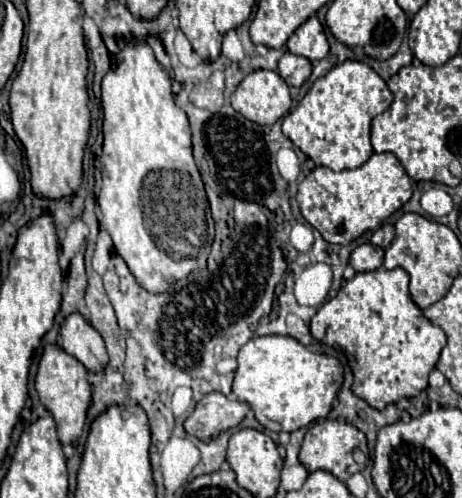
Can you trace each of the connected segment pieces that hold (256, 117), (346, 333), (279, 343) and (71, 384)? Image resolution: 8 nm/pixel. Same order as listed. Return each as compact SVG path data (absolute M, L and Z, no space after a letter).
M256 70L238 84L232 94L232 106L256 124L274 124L290 112L292 98L278 72Z
M374 270L356 274L334 298L322 304L310 322L312 336L346 354L352 368L352 392L368 400L372 408L386 408L400 398L418 396L428 388L428 374L434 370L446 344L440 326L430 324L408 294L410 276L402 270Z
M260 336L250 342L246 342L238 352L238 370L234 374L232 392L240 402L246 402L254 414L256 420L272 432L294 432L308 424L312 424L318 418L326 418L332 402L336 398L336 392L342 384L342 366L336 358L310 352L304 348L298 340L290 336Z
M46 344L40 364L38 364L36 390L38 390L42 404L54 416L54 422L58 428L58 438L62 444L70 444L82 434L86 410L90 406L90 384L88 384L86 376L88 376L88 370L74 356L64 352L64 348L60 348L58 344Z

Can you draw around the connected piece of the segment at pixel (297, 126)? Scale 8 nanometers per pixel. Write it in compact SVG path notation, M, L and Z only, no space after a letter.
M346 60L314 82L296 110L284 118L282 132L312 158L316 166L326 166L336 172L358 168L374 152L370 146L370 122L388 110L392 100L394 96L386 82L370 66Z

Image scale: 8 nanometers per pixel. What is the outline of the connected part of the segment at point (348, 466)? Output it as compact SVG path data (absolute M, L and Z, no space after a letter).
M320 420L316 424L312 424L304 436L302 448L300 448L300 462L308 472L316 472L316 470L326 470L332 472L338 480L346 482L352 474L360 472L362 468L354 462L354 448L362 448L364 452L368 452L366 448L366 436L354 428L352 424L346 422L336 422L336 420Z

